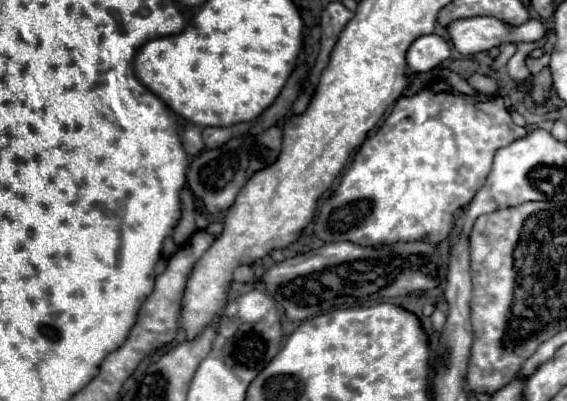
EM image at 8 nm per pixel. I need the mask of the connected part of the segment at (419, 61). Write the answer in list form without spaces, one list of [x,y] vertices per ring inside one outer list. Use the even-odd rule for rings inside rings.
[[[434,33],[414,39],[406,51],[406,63],[412,73],[426,73],[450,57],[450,43]]]

